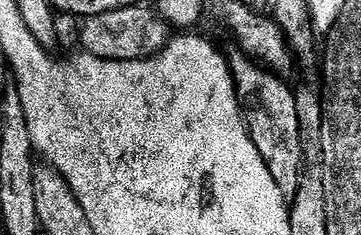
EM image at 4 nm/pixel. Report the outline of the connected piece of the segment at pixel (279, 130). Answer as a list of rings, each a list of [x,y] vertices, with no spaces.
[[[242,54],[230,57],[229,63],[231,74],[235,78],[235,95],[239,97],[247,133],[251,136],[253,146],[257,148],[257,154],[261,154],[269,174],[273,176],[273,182],[279,187],[279,195],[290,198],[299,189],[300,179],[305,172],[303,169],[305,142],[301,138],[295,92],[287,89],[283,85],[286,83],[274,72]]]

